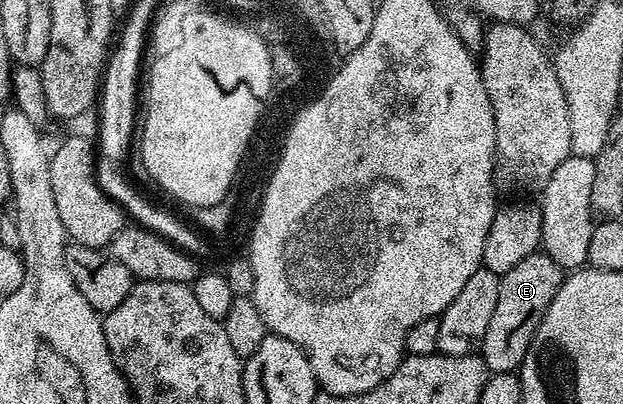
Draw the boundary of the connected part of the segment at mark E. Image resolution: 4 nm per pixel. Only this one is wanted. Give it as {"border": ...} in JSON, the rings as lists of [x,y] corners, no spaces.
{"border":[[[535,252],[520,260],[507,274],[500,278],[500,296],[496,299],[496,309],[488,323],[488,332],[480,347],[482,359],[495,374],[508,374],[517,371],[522,365],[524,356],[534,338],[536,328],[556,292],[562,286],[564,270],[555,260],[543,252]]]}

